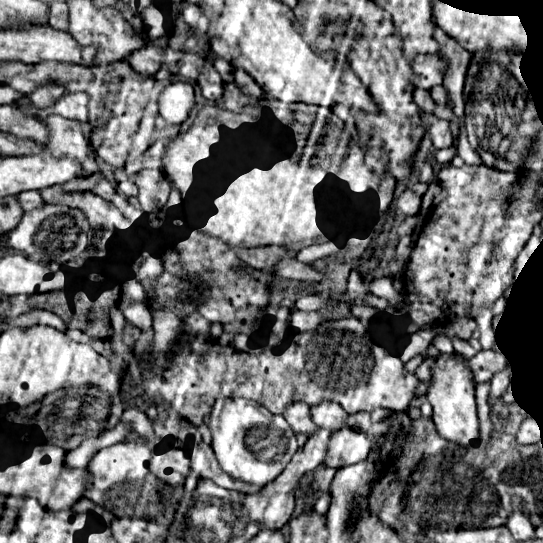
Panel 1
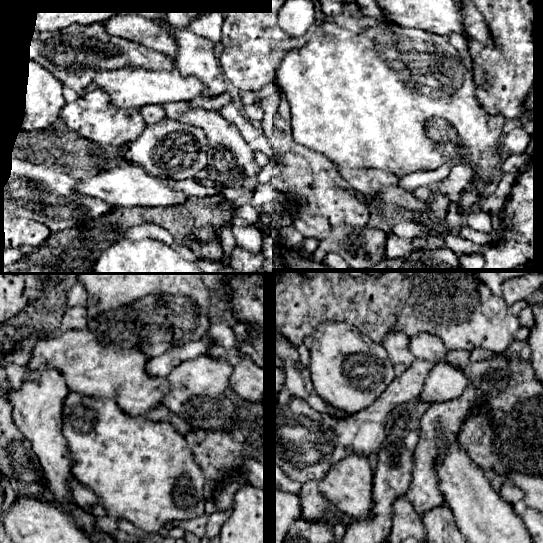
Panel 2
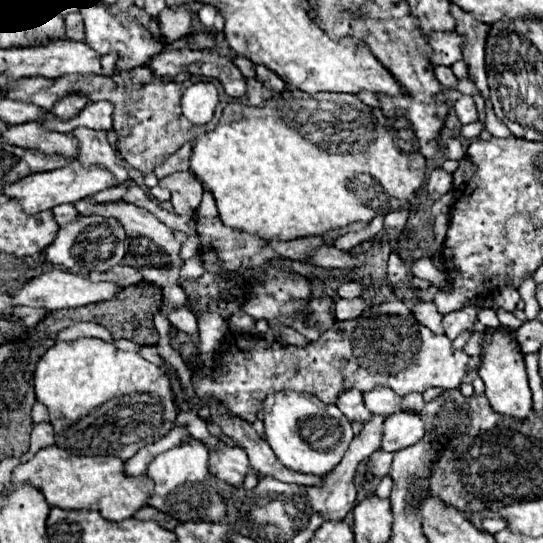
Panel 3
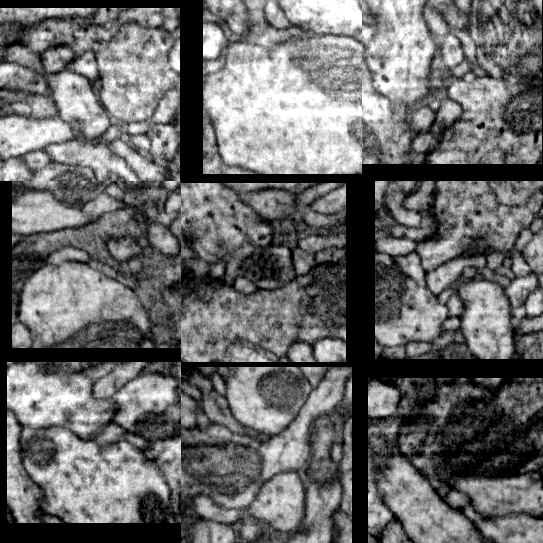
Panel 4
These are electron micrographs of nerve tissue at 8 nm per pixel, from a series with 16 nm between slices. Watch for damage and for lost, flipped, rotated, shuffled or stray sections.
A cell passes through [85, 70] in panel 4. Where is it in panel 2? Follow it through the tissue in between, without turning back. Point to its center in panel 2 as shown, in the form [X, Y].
[209, 26]

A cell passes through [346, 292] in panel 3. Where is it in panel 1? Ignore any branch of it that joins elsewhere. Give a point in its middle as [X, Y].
[311, 303]

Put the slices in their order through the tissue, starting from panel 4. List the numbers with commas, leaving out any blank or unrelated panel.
4, 2, 1, 3

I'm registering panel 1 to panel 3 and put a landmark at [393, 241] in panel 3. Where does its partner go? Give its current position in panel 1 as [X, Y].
[355, 258]

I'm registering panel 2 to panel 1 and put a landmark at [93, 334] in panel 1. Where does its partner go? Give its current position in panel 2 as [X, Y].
[202, 254]

